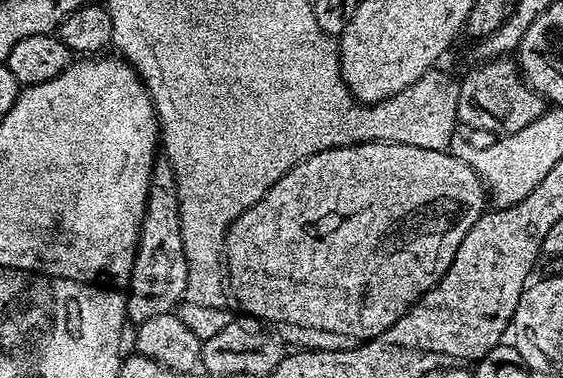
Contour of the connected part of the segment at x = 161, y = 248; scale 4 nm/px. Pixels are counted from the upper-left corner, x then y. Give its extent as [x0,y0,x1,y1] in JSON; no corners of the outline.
[125,157,188,325]

